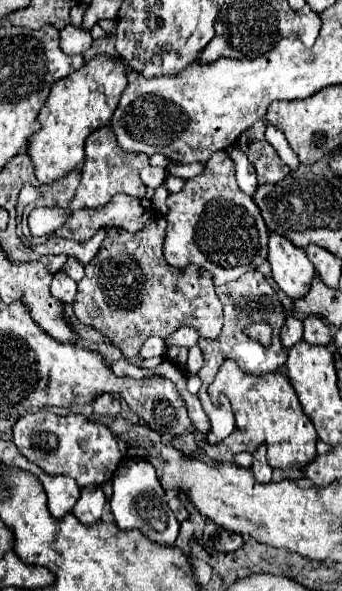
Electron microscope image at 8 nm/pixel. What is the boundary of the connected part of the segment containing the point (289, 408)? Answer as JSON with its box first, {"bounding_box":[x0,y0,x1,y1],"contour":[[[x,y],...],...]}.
{"bounding_box":[198,361,318,471],"contour":[[[226,361],[220,367],[214,383],[210,383],[208,395],[214,405],[218,405],[218,395],[228,397],[238,427],[230,437],[226,437],[218,445],[210,445],[210,443],[198,445],[210,459],[220,463],[232,463],[236,453],[242,451],[252,453],[262,443],[268,445],[268,463],[272,465],[272,469],[300,471],[316,459],[318,435],[314,431],[314,425],[310,423],[310,419],[306,419],[294,387],[290,387],[288,377],[284,377],[280,371],[254,377],[254,375],[246,375],[234,361]]]}

